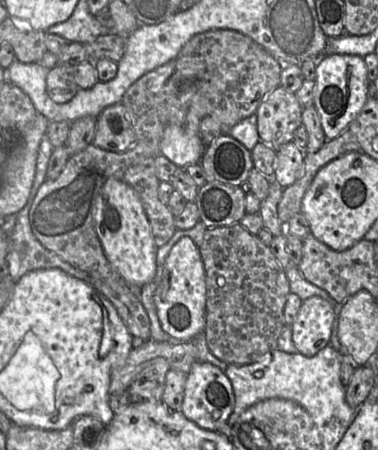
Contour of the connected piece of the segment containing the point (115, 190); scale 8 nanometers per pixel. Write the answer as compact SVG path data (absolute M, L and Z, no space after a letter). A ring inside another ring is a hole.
M110 177L97 197L94 228L112 267L128 284L143 286L154 280L157 271L157 247L141 200L133 187Z

